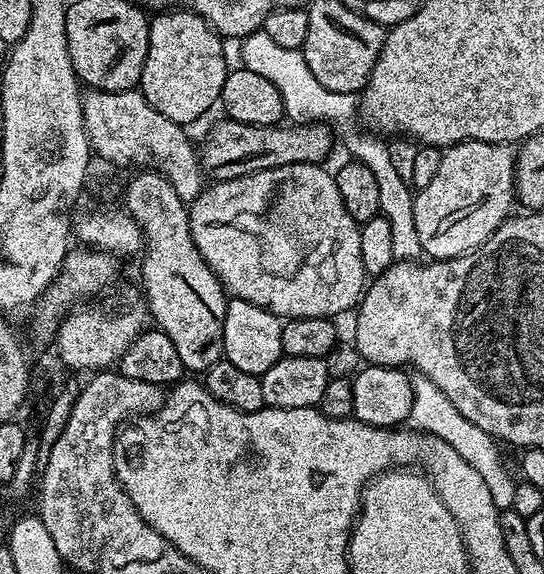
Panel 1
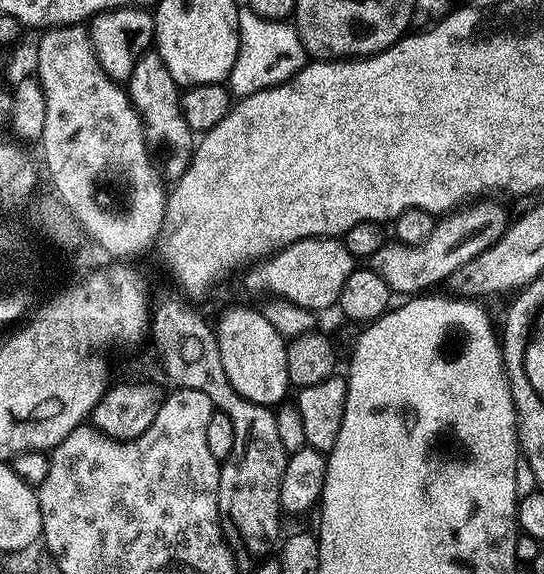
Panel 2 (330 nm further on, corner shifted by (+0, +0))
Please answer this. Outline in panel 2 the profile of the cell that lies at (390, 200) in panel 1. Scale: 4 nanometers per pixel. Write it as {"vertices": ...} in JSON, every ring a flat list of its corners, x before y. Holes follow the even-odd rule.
{"vertices":[[244,6,240,8,238,28,238,58,235,59,231,74,226,81,235,97,243,98,273,88,274,85,283,84,307,63,307,52,291,23,263,19,251,8]]}

